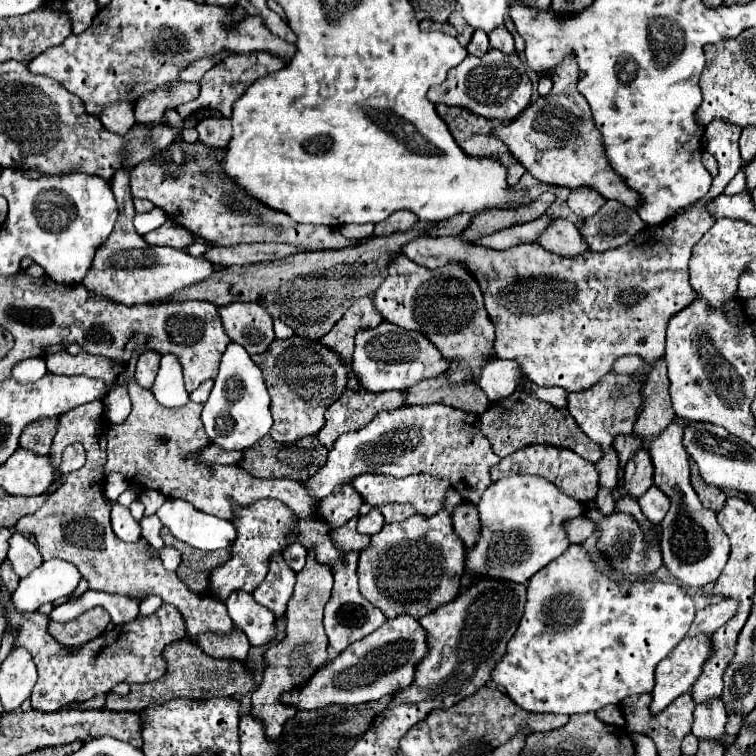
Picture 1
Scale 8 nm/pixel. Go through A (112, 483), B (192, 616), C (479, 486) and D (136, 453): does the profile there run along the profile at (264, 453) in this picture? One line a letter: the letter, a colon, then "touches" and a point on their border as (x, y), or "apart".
A: apart
B: apart
C: touches (318, 468)
D: touches (265, 477)

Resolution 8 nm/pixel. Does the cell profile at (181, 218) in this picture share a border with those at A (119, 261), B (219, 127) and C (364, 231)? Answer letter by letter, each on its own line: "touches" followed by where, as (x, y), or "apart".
A: touches (129, 183)
B: touches (211, 145)
C: touches (345, 236)

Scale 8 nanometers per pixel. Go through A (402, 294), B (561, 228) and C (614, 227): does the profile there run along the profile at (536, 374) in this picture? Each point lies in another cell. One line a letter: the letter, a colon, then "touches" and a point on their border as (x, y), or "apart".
A: touches (477, 282)
B: touches (558, 254)
C: touches (619, 245)

